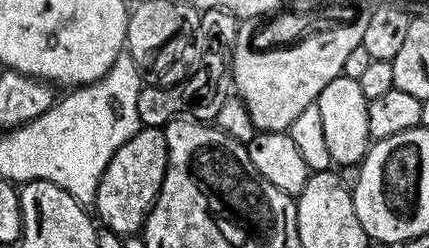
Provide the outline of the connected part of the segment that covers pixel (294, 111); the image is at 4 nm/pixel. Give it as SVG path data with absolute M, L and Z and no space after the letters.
M353 17L344 25L344 30L332 30L332 34L324 34L324 38L312 38L312 42L296 46L296 50L284 50L284 54L252 54L248 42L236 42L230 67L232 86L250 112L257 131L287 131L304 109L313 106L322 88L343 75L350 52L363 46L367 23L367 17Z

